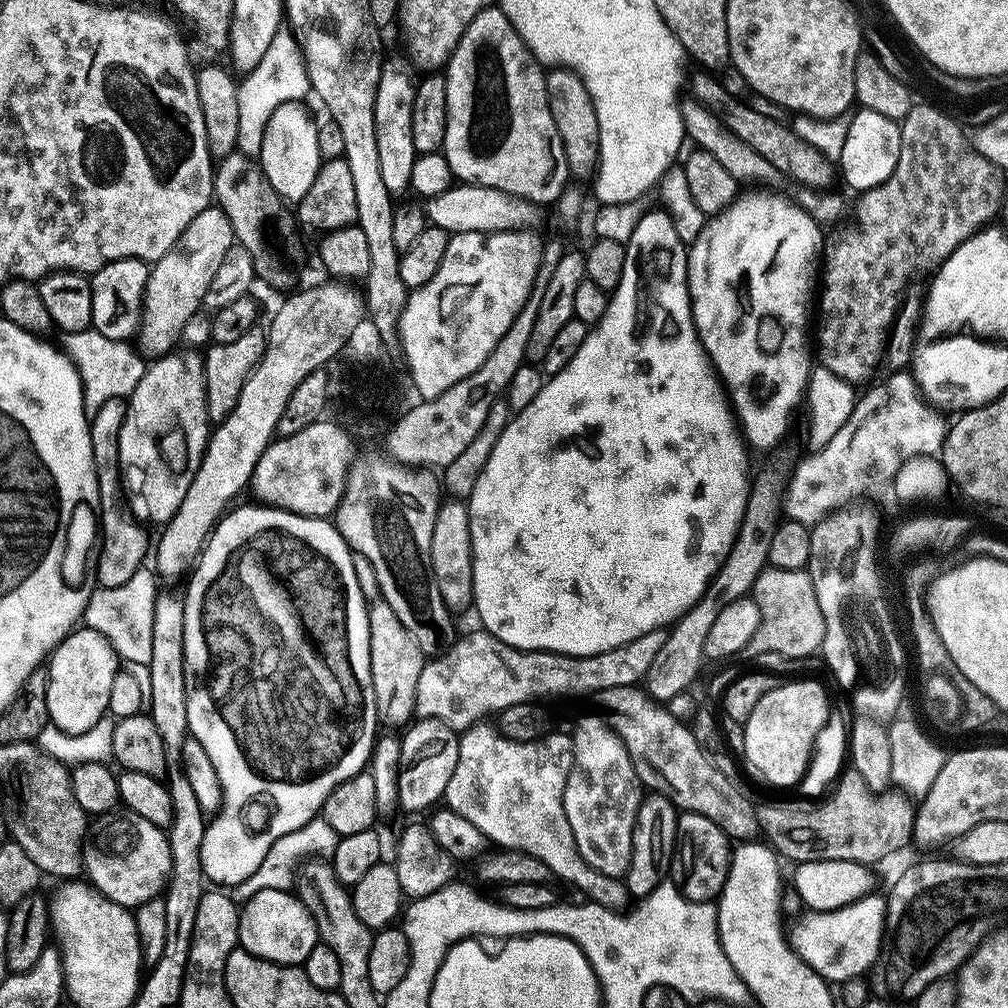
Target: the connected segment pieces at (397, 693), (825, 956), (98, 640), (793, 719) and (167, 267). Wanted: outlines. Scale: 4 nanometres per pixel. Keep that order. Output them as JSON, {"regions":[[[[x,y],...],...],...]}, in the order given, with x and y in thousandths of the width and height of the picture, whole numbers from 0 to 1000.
{"regions":[[[[375,593],[366,598],[365,620],[367,621],[367,667],[371,673],[373,709],[380,717],[382,714],[385,718],[404,719],[411,710],[413,687],[419,682],[419,672],[423,667],[423,652],[411,637],[411,633],[403,629],[403,621],[399,621],[395,609],[387,605],[387,597]]],[[[862,887],[846,897],[822,905],[801,906],[798,922],[788,933],[788,939],[804,960],[822,974],[836,974],[848,968],[857,968],[860,960],[870,955],[877,936],[876,888]]],[[[84,621],[76,622],[56,642],[46,659],[48,665],[48,712],[56,721],[69,728],[89,724],[105,709],[109,681],[121,656],[106,632]]],[[[786,673],[783,679],[778,677],[771,678],[768,685],[764,685],[764,688],[760,688],[760,692],[756,692],[756,696],[752,696],[752,700],[748,700],[748,704],[744,708],[744,712],[738,715],[738,726],[739,726],[739,744],[737,746],[737,753],[742,753],[742,758],[755,770],[758,774],[763,774],[770,782],[782,782],[785,778],[788,780],[793,779],[796,774],[799,773],[803,761],[803,755],[806,753],[806,746],[809,740],[809,733],[815,724],[817,718],[820,716],[823,709],[823,702],[821,702],[821,690],[817,688],[817,683],[810,675],[794,675],[798,673]]],[[[207,204],[185,224],[169,249],[150,263],[137,330],[137,345],[144,354],[166,353],[174,346],[171,344],[179,337],[181,323],[199,309],[204,292],[210,286],[212,272],[216,272],[216,264],[220,264],[220,256],[224,256],[233,242],[234,233],[228,224],[228,216],[224,216],[217,204]]]]}

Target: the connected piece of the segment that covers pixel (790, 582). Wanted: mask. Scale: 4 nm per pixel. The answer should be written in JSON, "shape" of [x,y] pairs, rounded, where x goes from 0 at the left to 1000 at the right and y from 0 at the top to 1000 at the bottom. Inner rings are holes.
{"shape":[[[759,563],[748,577],[744,588],[754,606],[752,625],[744,633],[740,647],[746,651],[774,651],[778,655],[798,655],[814,646],[817,641],[817,614],[812,602],[808,577],[798,565]]]}

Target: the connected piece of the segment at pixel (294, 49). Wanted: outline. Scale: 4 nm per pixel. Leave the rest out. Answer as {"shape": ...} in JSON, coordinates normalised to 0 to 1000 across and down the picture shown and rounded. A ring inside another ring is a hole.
{"shape":[[[279,30],[272,34],[272,40],[267,50],[261,55],[260,60],[251,67],[245,68],[243,79],[237,80],[236,89],[236,141],[235,148],[247,157],[257,156],[260,149],[260,137],[264,133],[264,123],[268,121],[268,115],[274,107],[281,103],[292,103],[301,100],[302,94],[307,94],[308,84],[306,82],[306,70],[302,64],[302,55],[298,52],[298,44],[289,31]]]}

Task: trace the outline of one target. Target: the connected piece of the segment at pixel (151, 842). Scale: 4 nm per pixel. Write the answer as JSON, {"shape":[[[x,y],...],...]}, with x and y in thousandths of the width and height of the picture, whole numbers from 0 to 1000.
{"shape":[[[132,806],[122,809],[112,809],[110,811],[112,813],[99,821],[101,828],[111,829],[111,834],[108,837],[99,837],[96,841],[84,840],[82,864],[85,869],[87,865],[88,871],[86,870],[86,872],[96,885],[109,891],[115,897],[120,897],[122,901],[131,903],[147,893],[156,892],[164,884],[167,871],[171,867],[171,852],[164,822],[153,819],[153,815],[145,815],[145,812],[137,812],[137,808]]]}

